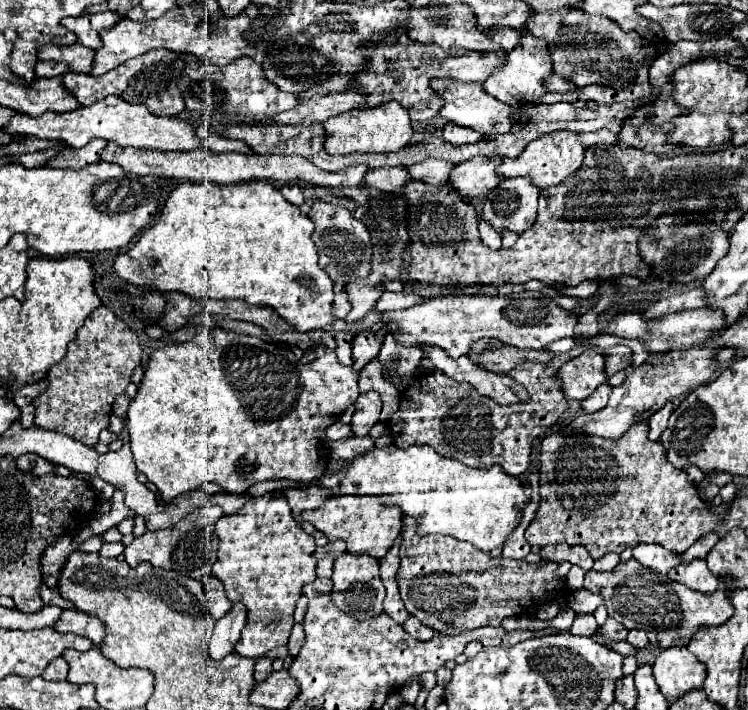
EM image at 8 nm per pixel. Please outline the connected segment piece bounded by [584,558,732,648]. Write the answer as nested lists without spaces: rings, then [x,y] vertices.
[[[636,558],[620,562],[610,572],[586,572],[584,588],[602,596],[608,616],[616,618],[628,630],[644,628],[646,632],[656,632],[660,648],[688,646],[688,640],[700,626],[718,626],[732,616],[732,604],[726,592],[716,590],[712,594],[704,594],[692,590],[680,582],[670,580],[666,574],[642,566]]]

